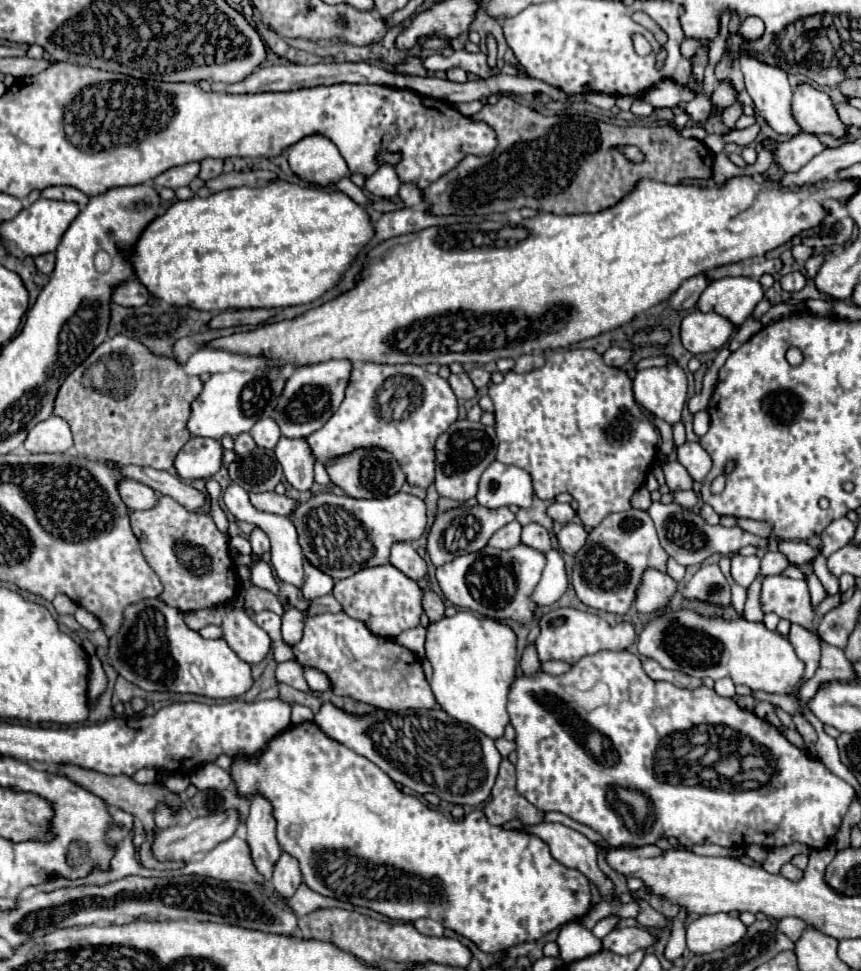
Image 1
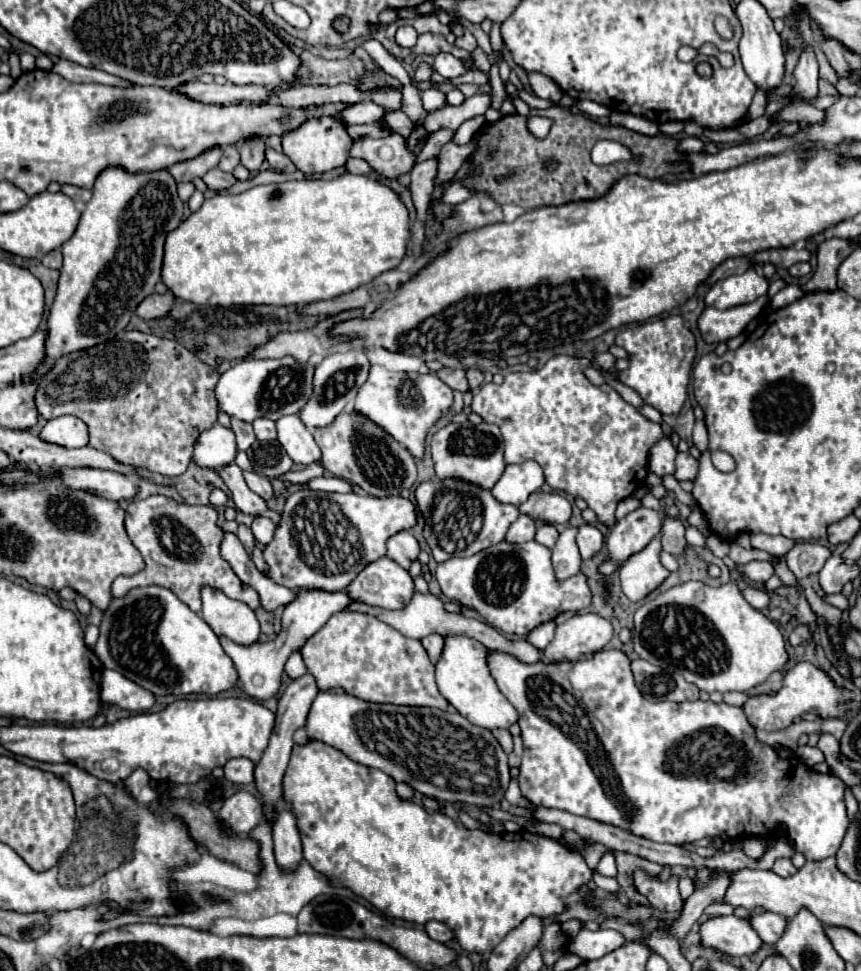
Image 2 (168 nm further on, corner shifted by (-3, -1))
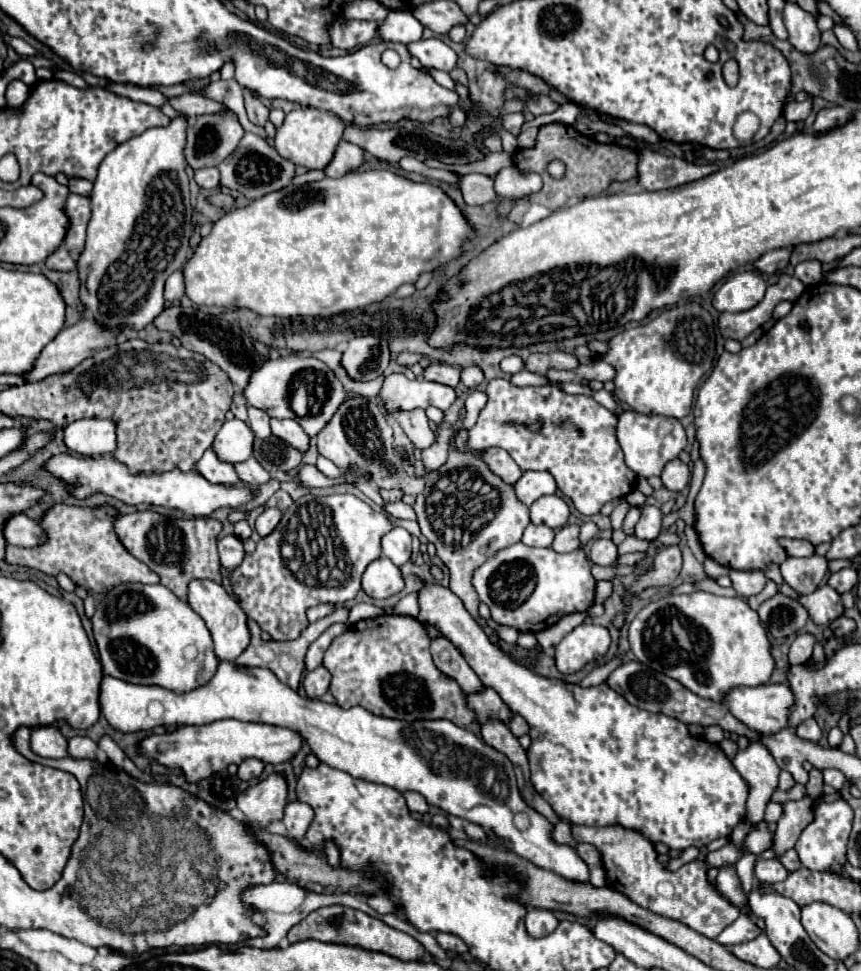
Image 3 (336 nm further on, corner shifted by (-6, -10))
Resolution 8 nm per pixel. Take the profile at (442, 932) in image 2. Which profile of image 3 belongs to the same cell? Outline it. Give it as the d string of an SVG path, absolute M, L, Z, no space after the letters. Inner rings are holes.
M439 933L437 935L437 943L445 949L445 951L453 951L453 953L467 953L467 945L463 943L463 939L459 939L457 935L451 935L451 933Z

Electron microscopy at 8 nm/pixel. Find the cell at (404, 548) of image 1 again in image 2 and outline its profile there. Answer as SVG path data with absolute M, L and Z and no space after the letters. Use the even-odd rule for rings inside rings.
M398 532L388 540L388 558L392 558L396 564L400 564L404 570L412 566L414 560L418 560L420 546L416 538L410 532Z

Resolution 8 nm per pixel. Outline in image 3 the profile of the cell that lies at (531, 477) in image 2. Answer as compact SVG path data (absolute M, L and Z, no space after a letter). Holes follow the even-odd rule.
M525 471L523 477L515 483L515 493L519 501L531 505L541 495L549 495L557 491L555 477L547 471Z

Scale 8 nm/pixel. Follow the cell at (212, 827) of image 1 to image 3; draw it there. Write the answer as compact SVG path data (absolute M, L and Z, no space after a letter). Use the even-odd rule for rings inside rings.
M271 773L263 781L247 787L237 797L237 807L245 813L251 823L259 823L261 827L269 827L273 821L283 819L283 807L287 805L287 779L281 773Z

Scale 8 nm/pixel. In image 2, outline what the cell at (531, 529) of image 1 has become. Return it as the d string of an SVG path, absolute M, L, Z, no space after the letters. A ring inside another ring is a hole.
M542 524L536 530L536 536L534 536L536 542L540 542L540 544L544 544L548 548L552 548L556 544L556 538L558 538L558 530L554 526L550 526L550 524Z

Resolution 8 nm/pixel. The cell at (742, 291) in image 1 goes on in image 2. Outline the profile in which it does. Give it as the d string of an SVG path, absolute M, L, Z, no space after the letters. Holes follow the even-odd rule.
M746 270L740 276L730 276L726 280L716 282L708 290L704 302L706 306L726 310L740 304L750 304L756 298L766 296L766 292L768 292L768 280L756 270Z

